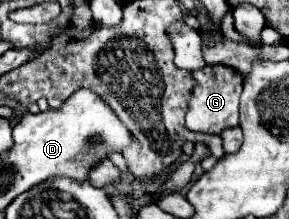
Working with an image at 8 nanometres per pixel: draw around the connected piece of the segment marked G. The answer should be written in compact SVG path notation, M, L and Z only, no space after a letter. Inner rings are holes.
M205 65L193 71L197 85L193 87L187 111L187 127L199 133L221 133L227 127L239 125L239 95L243 89L243 77L225 65Z

